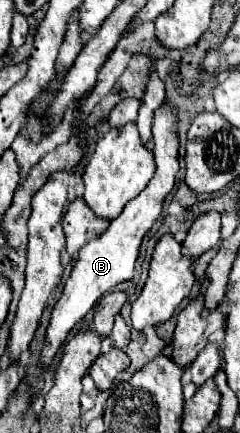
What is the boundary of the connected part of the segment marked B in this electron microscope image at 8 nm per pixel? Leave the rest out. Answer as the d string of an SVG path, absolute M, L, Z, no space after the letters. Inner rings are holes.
M151 72L145 96L141 100L137 128L139 128L141 140L147 144L151 140L151 126L153 126L155 176L149 180L147 188L135 200L131 200L115 220L111 220L111 224L109 224L105 234L101 234L99 238L93 238L85 248L81 248L81 252L77 256L77 262L75 262L75 268L71 270L71 274L69 274L69 278L65 282L63 294L57 300L57 304L53 308L53 314L51 314L51 322L47 326L45 346L43 346L43 352L41 352L41 364L43 366L51 366L53 364L53 358L59 352L61 344L65 342L67 334L83 320L83 316L95 306L95 302L103 294L115 290L121 282L127 282L127 280L133 278L133 268L135 268L135 260L137 260L137 254L139 254L141 240L147 234L147 230L153 226L153 222L161 216L163 200L173 190L175 174L179 170L179 162L177 162L179 144L177 144L177 134L175 134L177 112L171 110L169 104L163 104L163 100L165 100L165 84L159 80L159 76L155 72Z

